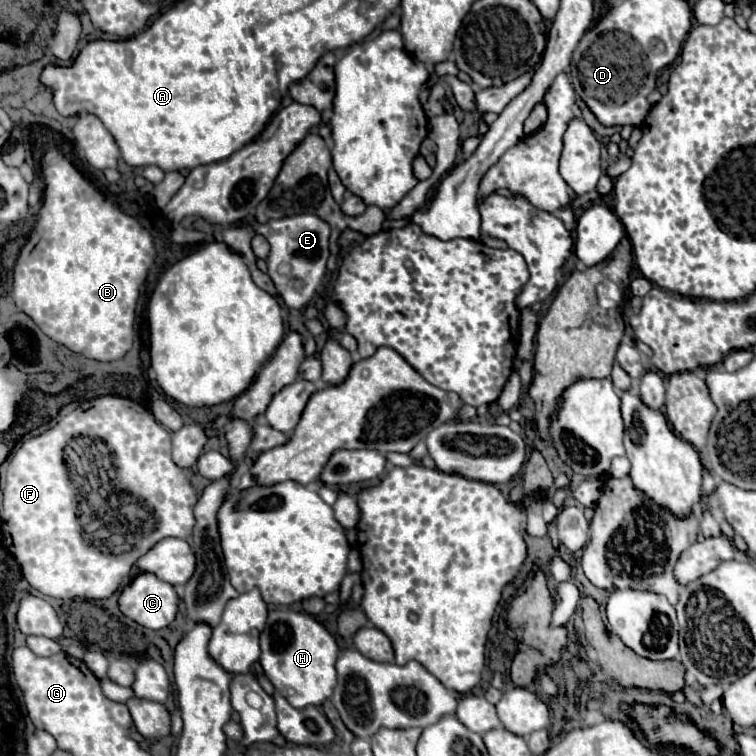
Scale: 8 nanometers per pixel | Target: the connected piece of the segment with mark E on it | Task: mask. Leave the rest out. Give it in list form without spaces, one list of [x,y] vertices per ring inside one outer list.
[[[300,213],[258,225],[258,233],[264,235],[270,243],[270,255],[266,259],[268,275],[274,281],[280,297],[290,309],[302,309],[314,297],[326,275],[326,263],[330,257],[330,225],[318,215]]]

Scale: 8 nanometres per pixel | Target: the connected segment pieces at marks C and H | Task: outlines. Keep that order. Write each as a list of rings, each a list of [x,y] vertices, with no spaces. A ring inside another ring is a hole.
[[[140,573],[120,593],[120,611],[148,629],[168,627],[178,613],[178,595],[174,585],[158,579],[154,573]]]
[[[274,609],[268,613],[266,629],[260,635],[260,665],[270,683],[288,699],[296,709],[306,705],[322,705],[332,695],[336,685],[336,657],[338,645],[334,637],[308,613],[292,609]]]

